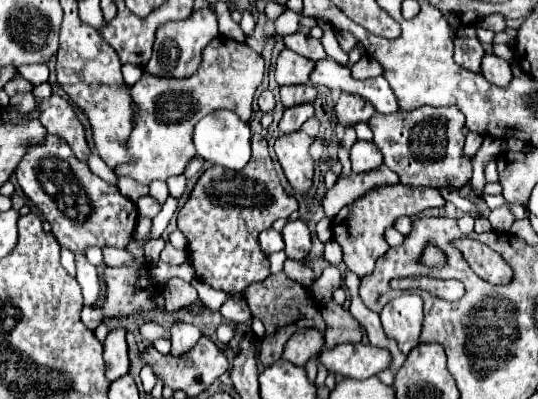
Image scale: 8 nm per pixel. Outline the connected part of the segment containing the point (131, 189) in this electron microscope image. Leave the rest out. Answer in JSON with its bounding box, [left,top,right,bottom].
[118,177,148,201]

